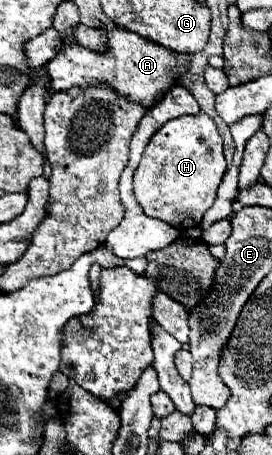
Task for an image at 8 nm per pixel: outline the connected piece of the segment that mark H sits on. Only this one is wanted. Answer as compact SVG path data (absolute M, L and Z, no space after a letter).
M199 111L197 115L185 115L179 119L167 121L149 141L145 147L143 159L133 175L133 189L139 205L143 207L145 215L161 219L169 225L173 225L179 231L185 231L189 227L197 227L205 215L205 211L213 205L217 187L223 179L223 173L227 169L225 157L223 157L223 137L217 131L215 121Z

